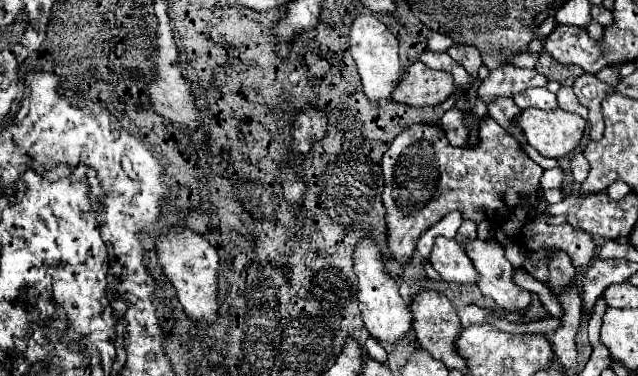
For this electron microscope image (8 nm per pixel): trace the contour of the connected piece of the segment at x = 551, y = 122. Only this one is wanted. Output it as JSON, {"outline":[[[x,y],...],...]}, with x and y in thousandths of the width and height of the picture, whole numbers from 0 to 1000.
{"outline":[[[823,290],[820,311],[810,311],[810,327],[820,338],[832,391],[851,418],[870,423],[895,412],[908,391],[917,348],[917,316],[882,290]]]}

